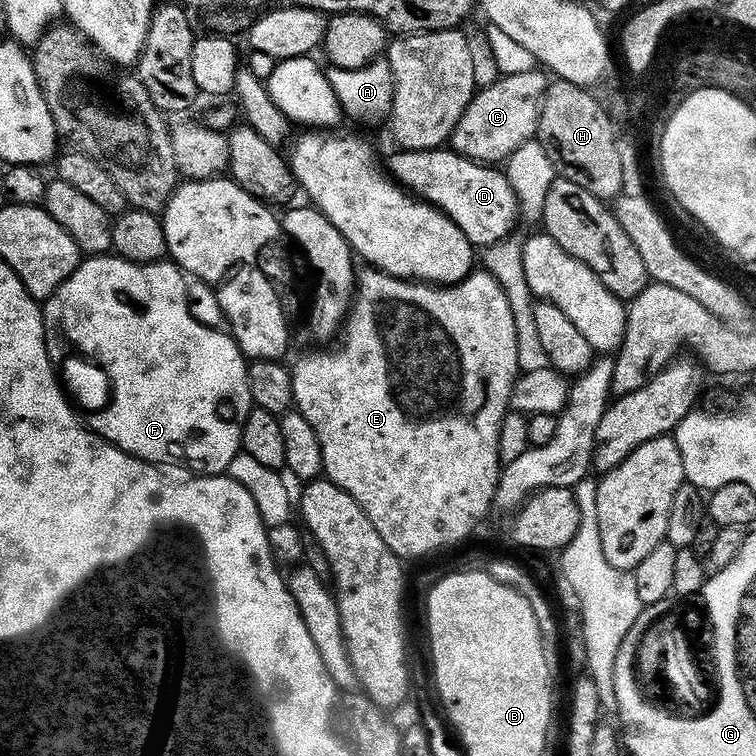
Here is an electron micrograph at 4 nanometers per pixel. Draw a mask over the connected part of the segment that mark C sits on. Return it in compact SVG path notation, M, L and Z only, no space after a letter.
M533 70L522 74L501 75L492 84L481 87L454 126L450 137L452 151L489 166L507 161L514 150L518 150L518 146L535 137L540 101L544 99L544 90L549 83L549 77L543 71Z

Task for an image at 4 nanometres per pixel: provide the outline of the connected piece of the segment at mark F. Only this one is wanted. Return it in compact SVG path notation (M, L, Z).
M105 254L103 256L88 256L87 258L81 259L80 265L72 271L70 278L66 278L66 282L62 282L62 286L58 286L58 290L54 290L54 294L48 297L47 300L43 301L42 311L44 313L44 335L50 338L50 344L53 349L56 348L61 352L61 357L74 358L74 356L80 356L80 360L89 360L101 364L104 367L104 372L108 375L108 384L112 387L112 397L107 397L106 403L101 408L90 408L86 412L86 423L89 428L92 429L96 435L101 436L104 440L108 440L113 444L115 448L120 448L126 454L131 456L137 456L140 460L144 460L148 464L154 464L157 466L168 466L164 464L185 464L189 469L187 470L192 474L199 474L202 476L219 476L227 473L230 462L236 456L236 453L241 451L240 439L242 438L242 426L246 422L248 412L253 408L252 395L250 394L250 386L248 385L248 366L246 363L246 357L243 352L240 351L240 347L237 346L235 340L232 339L231 335L227 331L219 332L216 328L211 328L208 324L203 324L202 321L196 320L194 313L188 309L188 288L184 285L186 276L183 271L175 263L169 262L167 259L158 260L155 264L135 264L133 260L123 260L122 257L115 254Z

